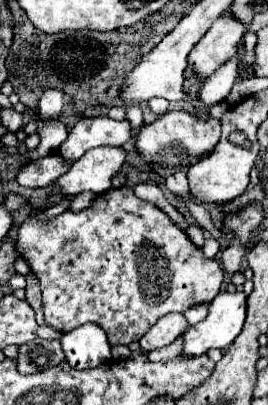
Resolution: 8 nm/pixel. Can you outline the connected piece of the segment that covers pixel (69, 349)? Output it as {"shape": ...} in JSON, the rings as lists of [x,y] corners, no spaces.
{"shape":[[[83,324],[61,338],[65,360],[77,368],[97,368],[111,360],[111,344],[97,324]]]}

